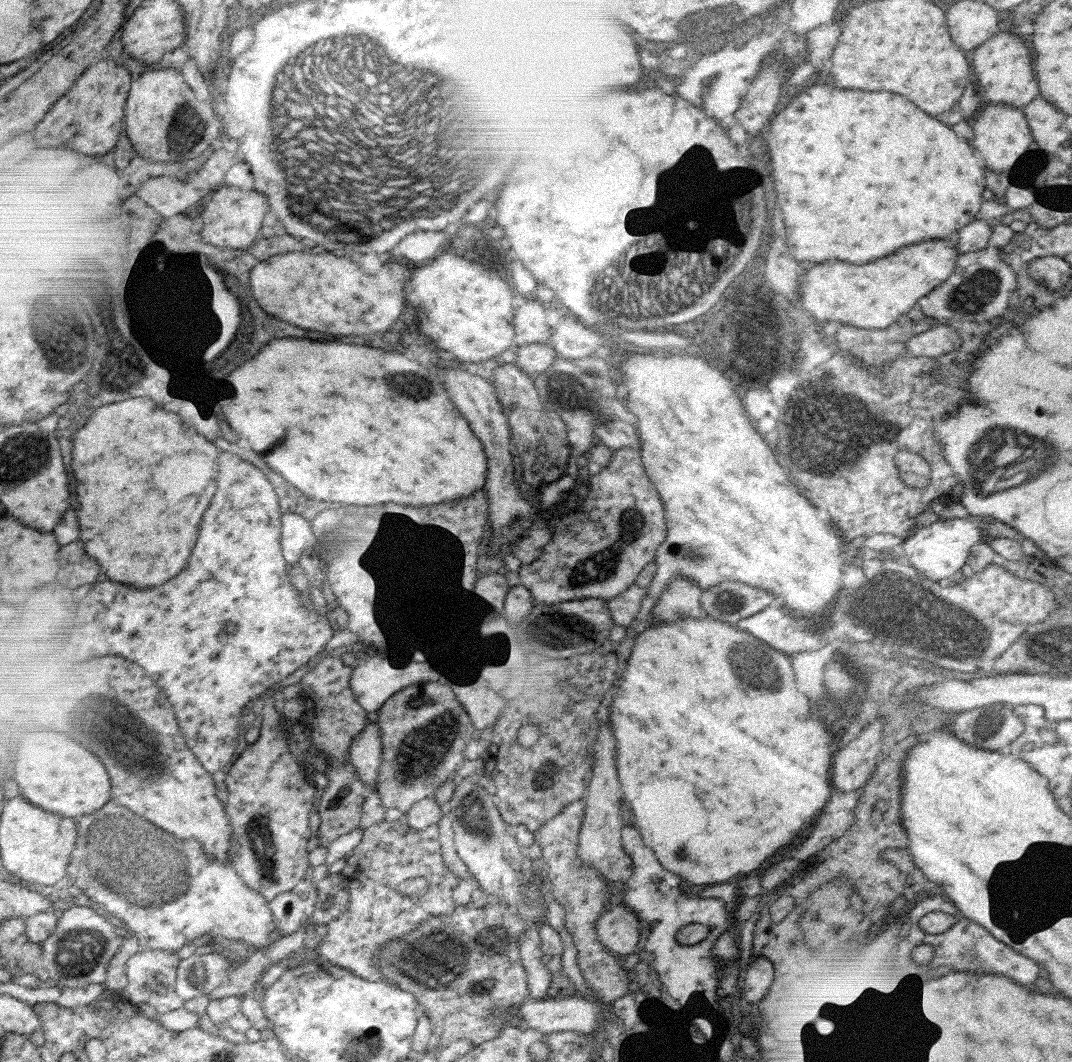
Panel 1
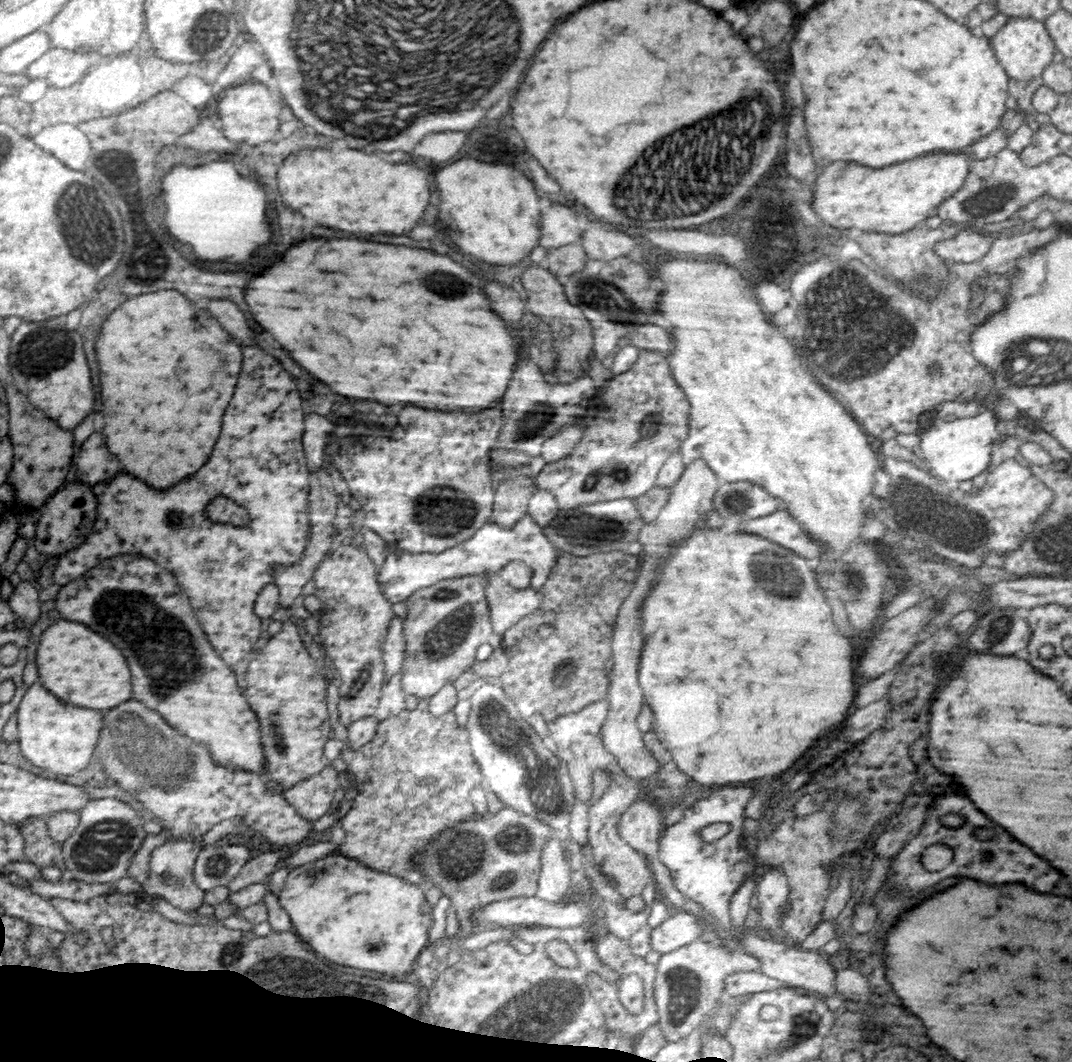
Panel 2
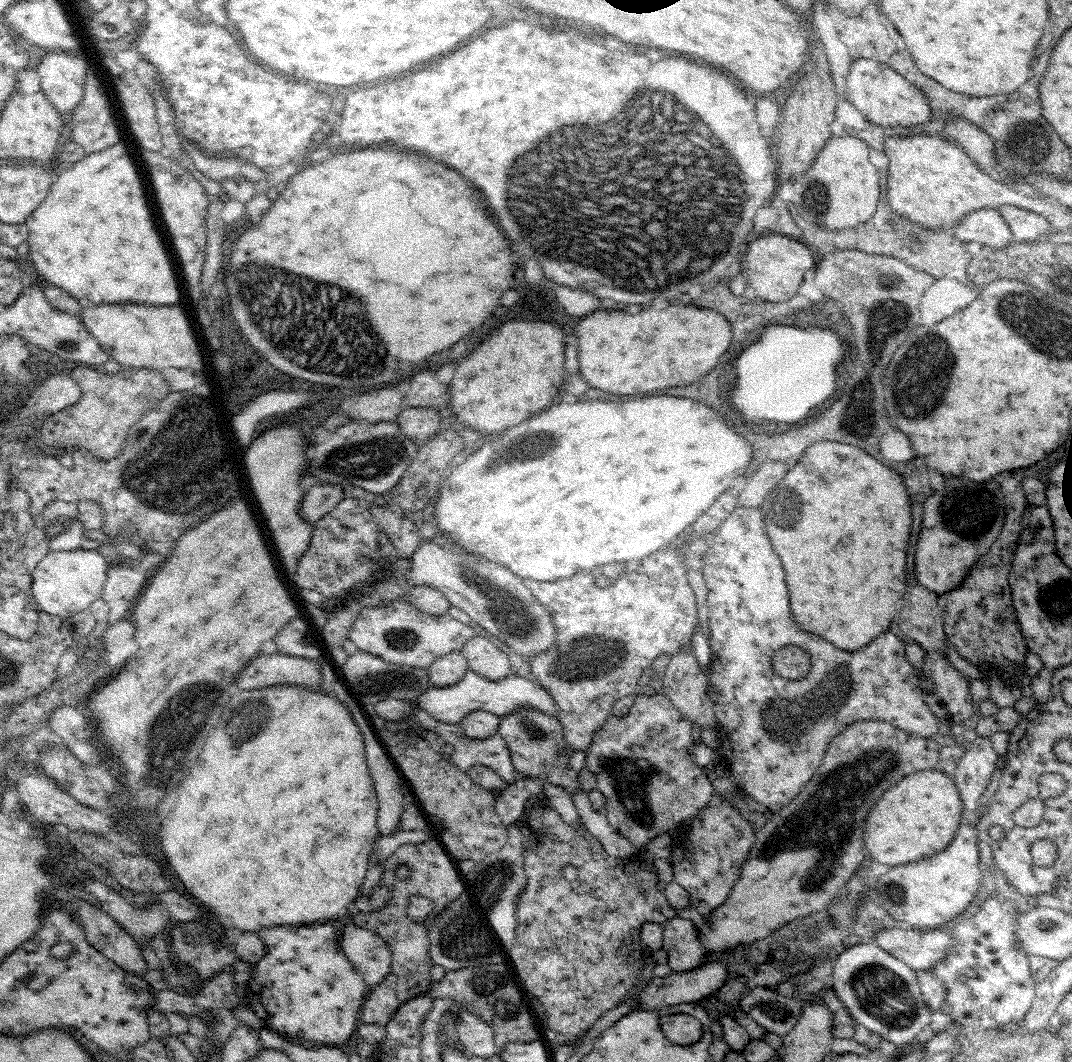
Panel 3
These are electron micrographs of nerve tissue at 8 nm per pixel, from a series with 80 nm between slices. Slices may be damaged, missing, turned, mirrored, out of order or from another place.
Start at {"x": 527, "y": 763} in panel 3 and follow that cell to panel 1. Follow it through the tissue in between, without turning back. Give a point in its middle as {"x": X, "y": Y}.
{"x": 424, "y": 732}

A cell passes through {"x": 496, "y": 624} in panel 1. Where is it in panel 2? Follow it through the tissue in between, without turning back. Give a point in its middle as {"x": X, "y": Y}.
{"x": 403, "y": 573}

